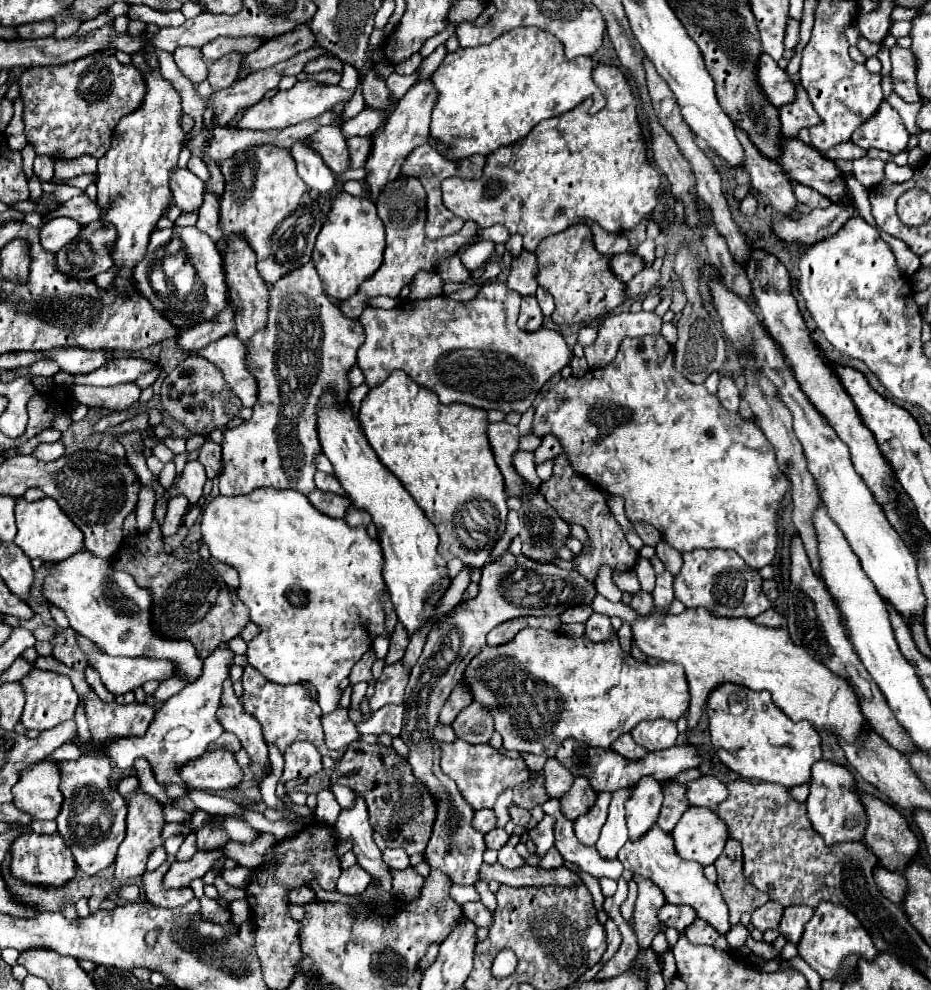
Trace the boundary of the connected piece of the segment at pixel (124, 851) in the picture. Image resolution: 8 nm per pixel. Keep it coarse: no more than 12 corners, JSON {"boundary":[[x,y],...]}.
{"boundary":[[137,792],[111,880],[93,886],[89,910],[145,872],[147,854],[163,844],[163,806]]}

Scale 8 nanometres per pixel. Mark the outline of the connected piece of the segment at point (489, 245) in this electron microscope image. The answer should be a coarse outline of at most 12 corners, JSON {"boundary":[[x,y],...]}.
{"boundary":[[483,240],[461,256],[463,265],[474,271],[487,263],[495,244]]}

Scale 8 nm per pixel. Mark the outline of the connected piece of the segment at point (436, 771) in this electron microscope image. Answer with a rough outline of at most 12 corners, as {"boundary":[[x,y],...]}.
{"boundary":[[505,550],[411,668],[401,738],[433,794],[429,870],[471,886],[473,808],[441,770],[437,716],[497,624],[589,604],[575,570]]}

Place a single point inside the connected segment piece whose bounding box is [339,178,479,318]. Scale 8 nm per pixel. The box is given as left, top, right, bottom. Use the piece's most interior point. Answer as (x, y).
(401, 206)

